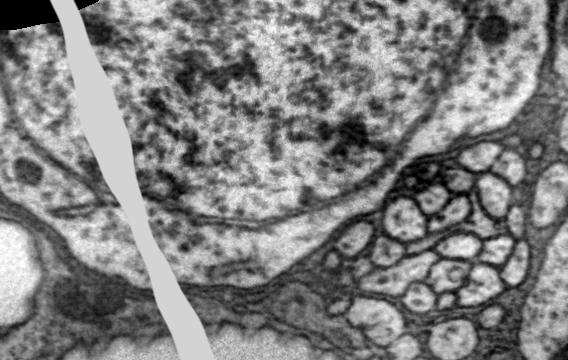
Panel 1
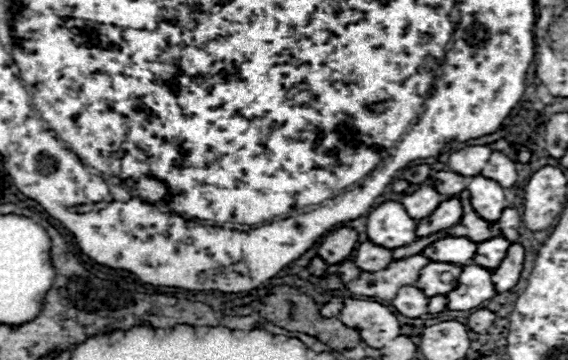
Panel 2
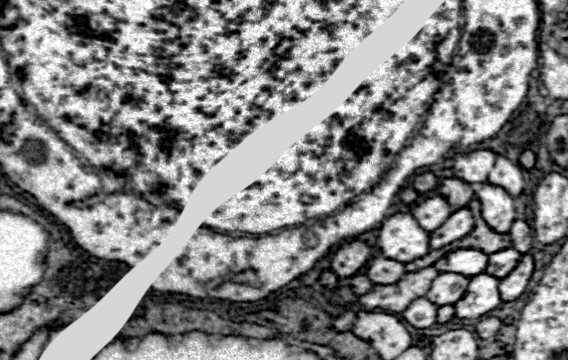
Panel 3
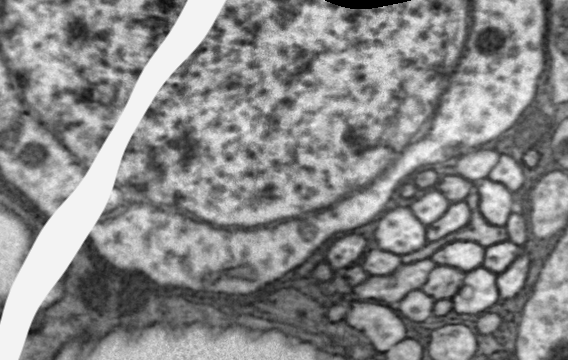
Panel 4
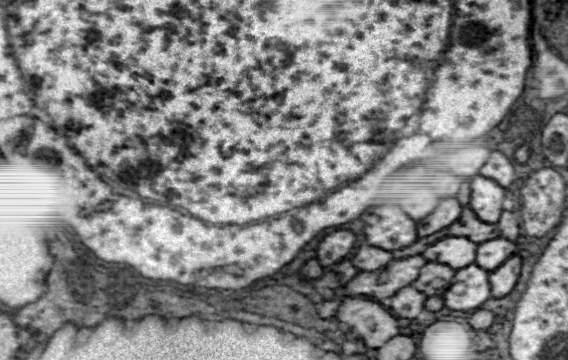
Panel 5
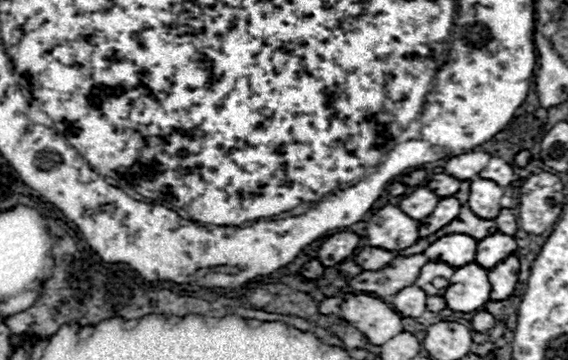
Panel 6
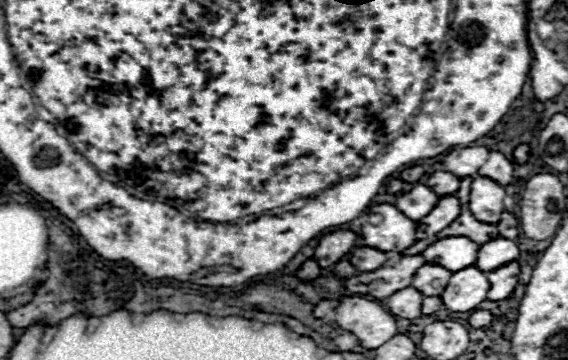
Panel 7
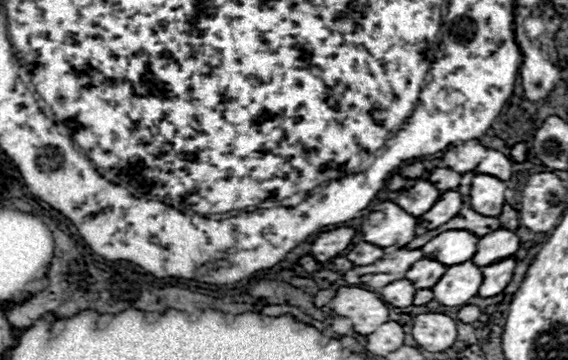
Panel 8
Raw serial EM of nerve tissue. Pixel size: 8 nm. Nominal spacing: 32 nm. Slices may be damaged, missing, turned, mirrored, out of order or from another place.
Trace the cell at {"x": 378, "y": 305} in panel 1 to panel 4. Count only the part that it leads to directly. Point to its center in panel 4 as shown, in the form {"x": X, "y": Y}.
{"x": 383, "y": 328}

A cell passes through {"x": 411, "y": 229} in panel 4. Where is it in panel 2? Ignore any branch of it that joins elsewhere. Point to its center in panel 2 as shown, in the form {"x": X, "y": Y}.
{"x": 389, "y": 226}

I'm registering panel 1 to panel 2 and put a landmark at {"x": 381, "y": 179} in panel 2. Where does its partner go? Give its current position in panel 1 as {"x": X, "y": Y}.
{"x": 390, "y": 175}

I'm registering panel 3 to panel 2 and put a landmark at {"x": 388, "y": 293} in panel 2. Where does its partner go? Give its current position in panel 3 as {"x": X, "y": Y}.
{"x": 400, "y": 305}

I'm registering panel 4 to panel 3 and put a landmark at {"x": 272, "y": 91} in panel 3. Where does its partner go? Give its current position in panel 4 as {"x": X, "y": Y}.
{"x": 291, "y": 104}

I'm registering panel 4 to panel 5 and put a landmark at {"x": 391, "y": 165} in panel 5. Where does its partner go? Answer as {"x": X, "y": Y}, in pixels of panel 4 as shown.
{"x": 401, "y": 170}

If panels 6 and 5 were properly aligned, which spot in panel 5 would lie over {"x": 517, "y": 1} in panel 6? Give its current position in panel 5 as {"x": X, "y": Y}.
{"x": 512, "y": 0}

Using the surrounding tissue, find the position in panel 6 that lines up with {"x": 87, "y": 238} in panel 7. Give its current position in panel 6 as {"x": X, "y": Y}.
{"x": 90, "y": 239}

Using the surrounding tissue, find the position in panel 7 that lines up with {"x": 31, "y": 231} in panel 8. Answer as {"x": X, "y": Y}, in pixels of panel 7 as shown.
{"x": 28, "y": 223}

